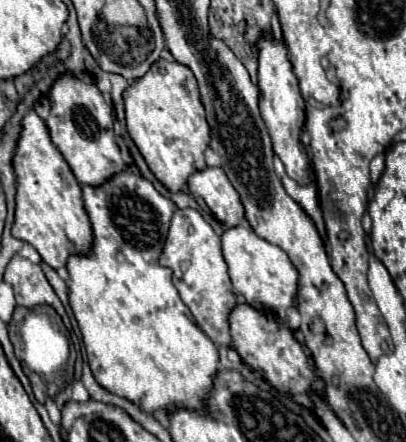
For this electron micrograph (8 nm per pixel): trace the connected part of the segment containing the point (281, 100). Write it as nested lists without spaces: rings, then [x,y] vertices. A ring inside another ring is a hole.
[[[262,35],[258,39],[258,89],[260,89],[260,113],[266,121],[272,145],[276,155],[282,159],[286,173],[298,181],[300,185],[310,181],[312,169],[308,165],[306,149],[300,141],[300,133],[304,127],[304,99],[300,95],[298,79],[292,71],[292,63],[288,59],[288,47],[284,41],[274,39],[272,35]]]

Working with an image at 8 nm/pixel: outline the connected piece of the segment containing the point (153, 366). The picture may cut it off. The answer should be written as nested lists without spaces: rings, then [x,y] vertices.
[[[128,171],[114,173],[108,181],[104,181],[102,185],[96,185],[96,187],[94,185],[82,185],[82,199],[84,199],[84,209],[86,209],[86,213],[90,217],[90,225],[92,225],[92,245],[90,245],[90,249],[86,253],[70,255],[68,261],[66,261],[68,283],[70,283],[68,285],[68,301],[70,301],[70,307],[72,307],[74,317],[78,321],[78,327],[82,331],[82,339],[84,339],[84,347],[86,347],[86,353],[88,353],[90,369],[92,369],[96,381],[102,387],[106,387],[108,391],[112,391],[112,393],[116,393],[120,397],[126,397],[132,403],[140,405],[148,413],[152,413],[152,411],[170,411],[170,409],[174,409],[178,405],[188,407],[188,409],[204,409],[204,399],[210,397],[210,389],[212,389],[212,375],[218,369],[218,351],[216,351],[216,345],[210,341],[210,337],[206,337],[206,333],[202,333],[202,329],[194,323],[194,319],[190,315],[190,309],[180,299],[176,287],[172,285],[172,271],[158,263],[176,205],[168,197],[160,195],[154,189],[152,181],[148,181],[142,175],[128,173]]]

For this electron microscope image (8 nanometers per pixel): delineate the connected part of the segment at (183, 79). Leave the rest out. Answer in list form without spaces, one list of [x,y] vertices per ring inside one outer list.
[[[158,59],[146,75],[126,87],[122,97],[126,105],[128,133],[146,159],[150,171],[170,191],[180,191],[194,171],[206,167],[204,149],[210,143],[210,129],[194,75],[178,61]]]

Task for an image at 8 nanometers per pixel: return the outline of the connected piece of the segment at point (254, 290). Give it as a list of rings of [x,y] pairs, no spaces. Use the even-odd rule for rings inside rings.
[[[246,223],[234,225],[222,233],[222,255],[228,265],[234,293],[242,295],[248,305],[260,303],[258,307],[278,315],[284,321],[286,309],[294,307],[298,281],[298,271],[290,263],[288,255],[280,247],[268,243],[266,239],[256,237],[252,227],[248,227]]]

